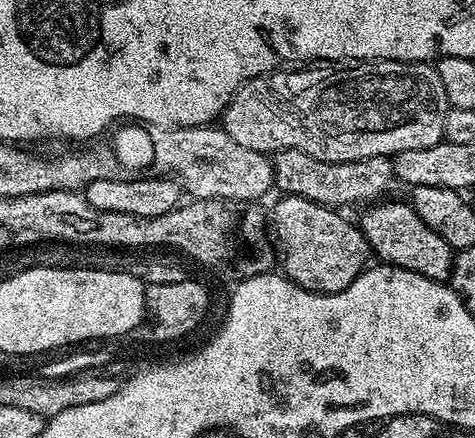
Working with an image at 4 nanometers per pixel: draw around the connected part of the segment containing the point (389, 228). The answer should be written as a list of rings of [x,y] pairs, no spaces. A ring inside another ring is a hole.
[[[384,202],[365,207],[368,209],[358,219],[360,233],[366,238],[371,255],[377,261],[393,264],[395,268],[405,268],[431,280],[447,281],[452,275],[454,249],[446,242],[446,238],[434,234],[434,230],[430,230],[430,226],[426,226],[426,222],[418,218],[411,203],[380,203]]]

